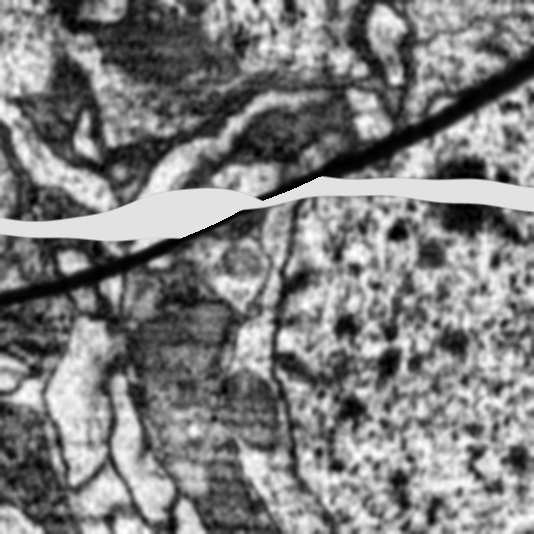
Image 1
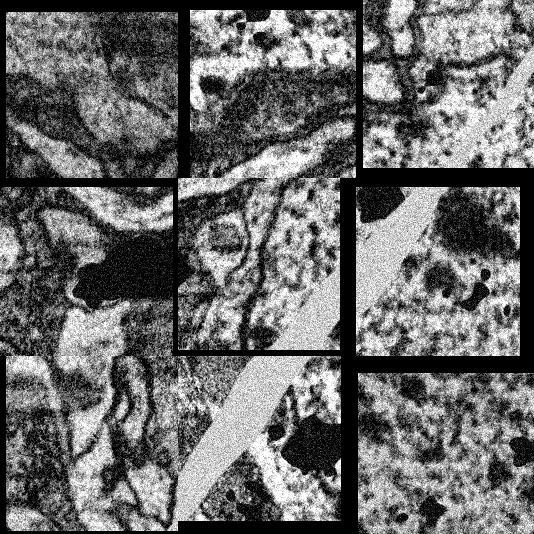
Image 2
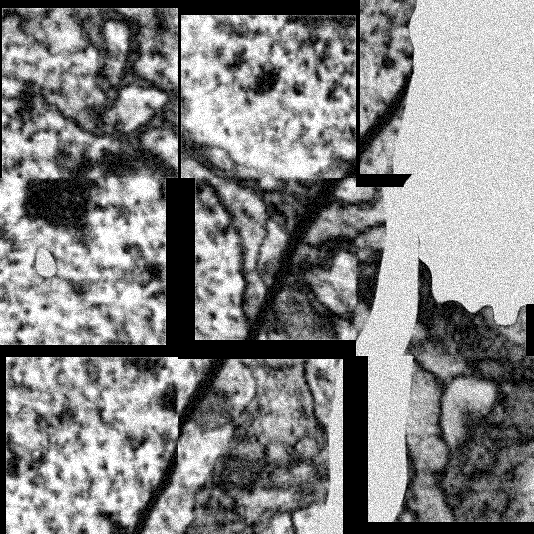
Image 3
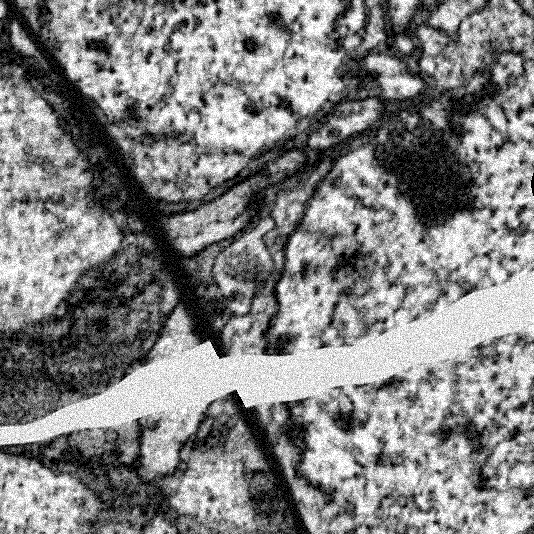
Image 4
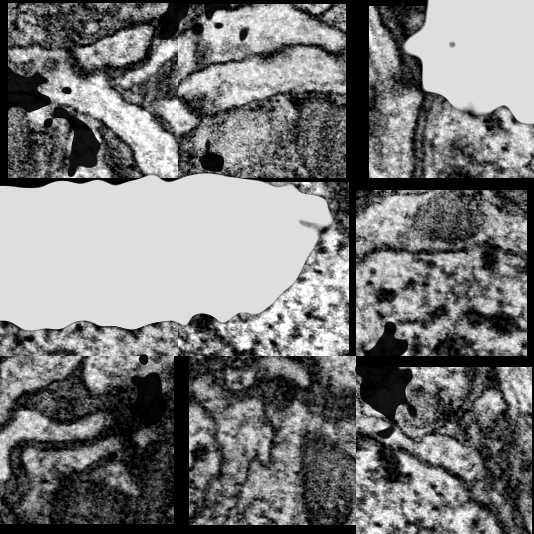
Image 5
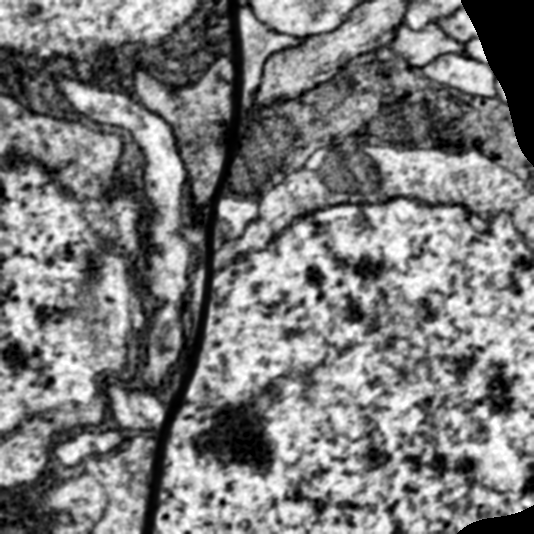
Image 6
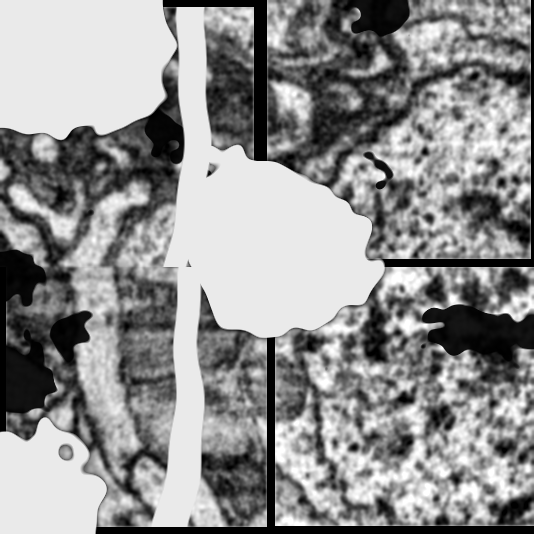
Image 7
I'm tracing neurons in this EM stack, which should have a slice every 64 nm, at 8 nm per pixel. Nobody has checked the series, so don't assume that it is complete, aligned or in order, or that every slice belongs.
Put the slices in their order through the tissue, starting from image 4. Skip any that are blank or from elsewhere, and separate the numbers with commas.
4, 3, 6, 2, 1, 5, 7

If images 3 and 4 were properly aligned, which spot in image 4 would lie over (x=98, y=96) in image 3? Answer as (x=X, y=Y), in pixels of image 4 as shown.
(x=412, y=68)

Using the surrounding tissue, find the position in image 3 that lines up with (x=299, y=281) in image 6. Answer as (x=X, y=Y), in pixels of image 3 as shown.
(x=202, y=311)

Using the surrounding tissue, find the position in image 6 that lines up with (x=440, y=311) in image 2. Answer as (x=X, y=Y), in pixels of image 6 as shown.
(x=306, y=378)

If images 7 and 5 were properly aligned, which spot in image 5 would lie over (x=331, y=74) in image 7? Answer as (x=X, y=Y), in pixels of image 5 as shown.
(x=414, y=156)

